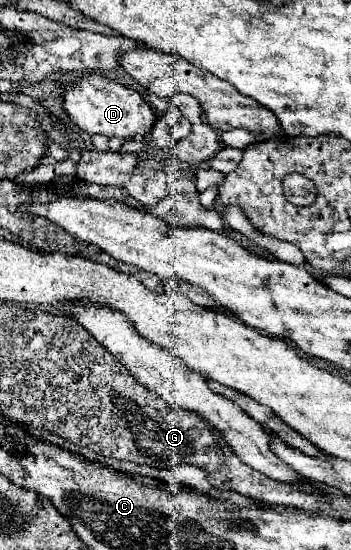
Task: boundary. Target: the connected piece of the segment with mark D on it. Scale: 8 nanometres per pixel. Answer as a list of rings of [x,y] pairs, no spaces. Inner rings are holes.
[[[91,74],[87,78],[81,78],[77,84],[65,86],[63,108],[69,120],[79,126],[79,130],[87,134],[103,134],[107,138],[117,136],[123,140],[131,140],[135,136],[145,136],[151,132],[157,120],[153,110],[143,102],[143,98],[135,90],[107,80],[101,74]]]

